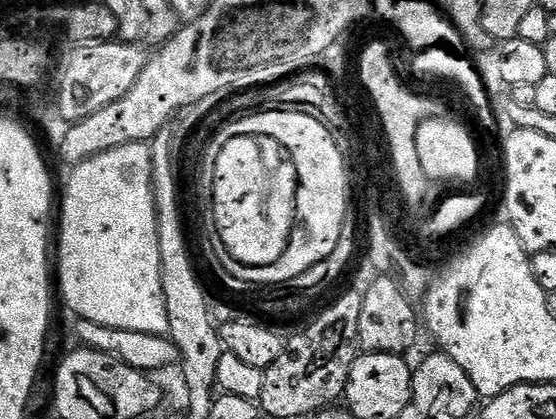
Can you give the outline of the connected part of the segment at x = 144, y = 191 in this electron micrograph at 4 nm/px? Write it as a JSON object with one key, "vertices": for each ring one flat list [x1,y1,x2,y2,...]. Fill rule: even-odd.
{"vertices":[[136,143,134,145,122,145,121,147,113,147,104,153,98,153,95,157,90,157,87,161,80,161,74,166,75,169,71,173,71,178,67,181,67,186,63,189,63,218,59,221,59,281,57,277,57,289,63,292,63,301,76,313,76,318,92,321,101,327,113,327,114,329,124,329,125,331,141,331,149,335,164,336,169,327,169,315,165,311,165,295,161,287,161,255,159,254,159,244,157,243,157,215,155,214,155,200,153,199,153,191,151,190,151,176,153,175,153,163,151,162,151,146,147,143]]}

